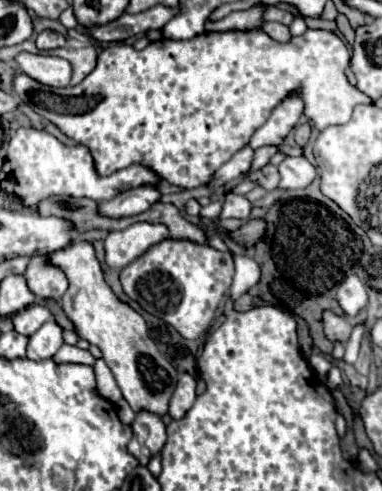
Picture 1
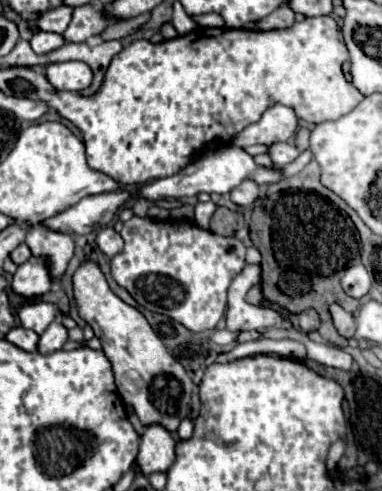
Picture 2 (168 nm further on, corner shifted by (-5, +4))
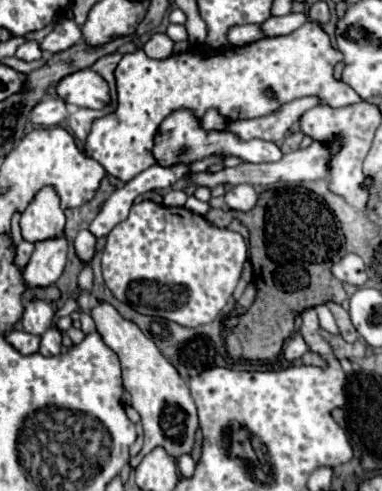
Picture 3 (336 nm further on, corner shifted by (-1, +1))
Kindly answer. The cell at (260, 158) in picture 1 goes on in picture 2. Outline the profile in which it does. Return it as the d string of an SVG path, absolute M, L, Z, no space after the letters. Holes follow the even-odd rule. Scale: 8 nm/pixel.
M244 180L230 192L230 198L238 206L252 206L258 198L258 184L254 180Z

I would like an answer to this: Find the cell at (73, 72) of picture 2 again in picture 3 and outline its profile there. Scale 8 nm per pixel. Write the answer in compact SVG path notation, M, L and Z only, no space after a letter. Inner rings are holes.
M92 69L72 73L56 85L56 93L66 101L84 109L104 109L112 97L108 83Z

